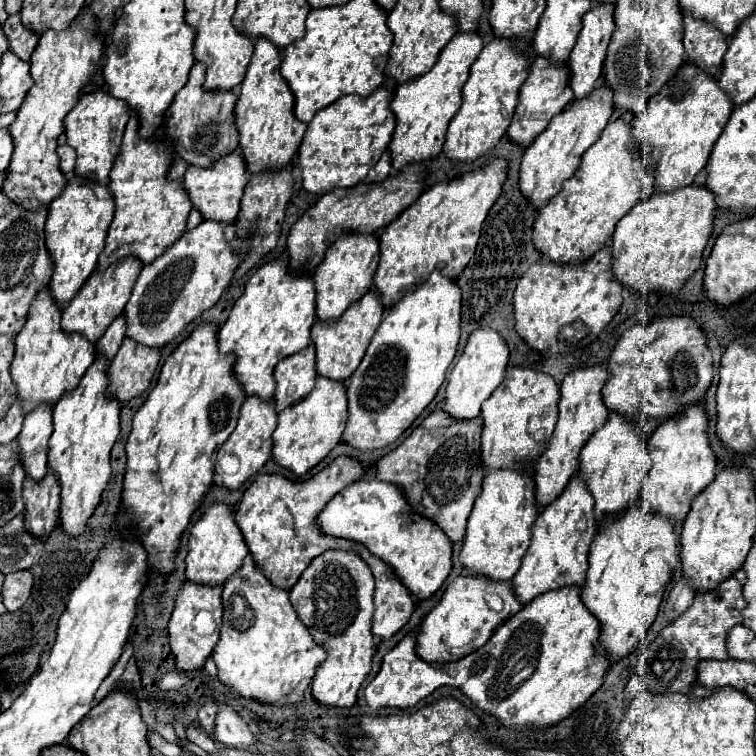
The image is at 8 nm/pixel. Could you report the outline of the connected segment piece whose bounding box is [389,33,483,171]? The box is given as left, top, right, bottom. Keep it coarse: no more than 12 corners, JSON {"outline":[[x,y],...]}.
{"outline":[[459,33],[395,91],[391,165],[441,153],[483,43]]}

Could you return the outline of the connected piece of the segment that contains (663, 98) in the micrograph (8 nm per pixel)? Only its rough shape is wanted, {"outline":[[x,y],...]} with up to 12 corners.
{"outline":[[689,63],[631,121],[655,191],[693,183],[733,105]]}

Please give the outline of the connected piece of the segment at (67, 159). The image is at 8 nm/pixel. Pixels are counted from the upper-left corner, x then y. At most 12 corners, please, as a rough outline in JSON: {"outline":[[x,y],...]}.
{"outline":[[69,145],[57,147],[61,171],[71,175],[75,169],[75,151]]}

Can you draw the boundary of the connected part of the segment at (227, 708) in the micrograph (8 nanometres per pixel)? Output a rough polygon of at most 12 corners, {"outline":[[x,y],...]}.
{"outline":[[219,705],[215,739],[249,749],[257,743],[231,705]]}

